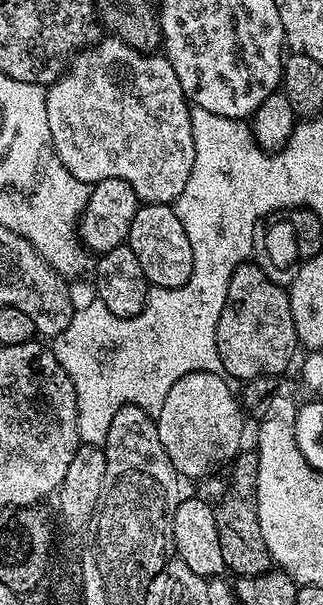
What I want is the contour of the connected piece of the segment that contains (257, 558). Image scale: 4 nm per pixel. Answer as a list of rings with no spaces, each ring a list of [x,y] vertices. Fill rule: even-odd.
[[[244,449],[233,459],[230,463],[230,470],[232,472],[226,475],[226,486],[224,488],[224,494],[220,496],[218,502],[215,504],[215,513],[217,519],[217,529],[218,529],[218,545],[222,549],[222,559],[225,561],[226,568],[229,572],[233,571],[233,576],[256,576],[266,574],[270,568],[273,566],[272,558],[270,553],[266,549],[266,541],[262,541],[262,525],[258,525],[258,457],[256,456],[255,450]]]

